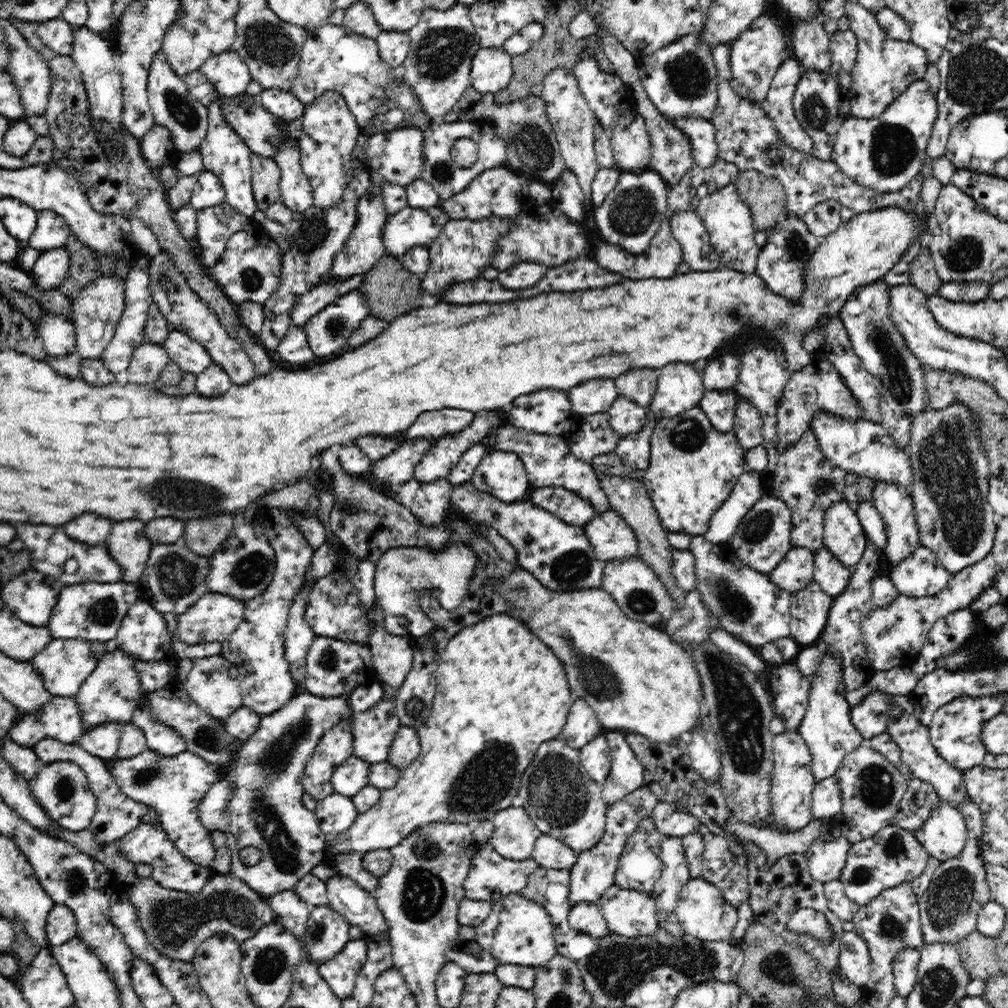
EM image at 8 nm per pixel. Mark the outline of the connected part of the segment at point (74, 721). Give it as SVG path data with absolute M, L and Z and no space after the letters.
M53 696L38 712L22 715L8 735L16 744L31 748L46 737L64 744L78 743L84 731L75 697Z

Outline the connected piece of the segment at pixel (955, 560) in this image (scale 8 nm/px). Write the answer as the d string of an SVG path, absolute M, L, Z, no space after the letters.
M964 403L942 410L927 408L914 414L908 443L914 480L908 486L913 499L920 546L937 554L954 574L982 560L993 547L998 515L988 503L989 478L993 472L981 448L980 425Z

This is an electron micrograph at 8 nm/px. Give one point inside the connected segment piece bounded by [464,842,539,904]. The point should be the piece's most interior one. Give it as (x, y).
(491, 877)

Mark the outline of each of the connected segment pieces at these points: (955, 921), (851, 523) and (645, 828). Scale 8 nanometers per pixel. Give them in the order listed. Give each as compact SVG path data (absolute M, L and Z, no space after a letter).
M970 797L964 798L962 808L959 809L963 814L967 826L967 838L965 848L960 855L950 860L941 861L938 869L933 873L932 882L930 882L927 892L928 896L922 896L920 900L920 923L923 936L923 944L926 943L956 943L958 944L967 934L975 930L978 922L978 914L984 904L992 901L990 889L986 883L985 865L982 859L981 838L982 821L981 812L977 804L972 802Z
M845 501L835 503L826 510L823 520L823 535L823 546L834 555L838 562L849 568L856 566L862 558L862 553L868 542L861 522L857 517L857 510L852 509Z
M644 818L630 834L614 878L614 885L624 889L652 893L662 873L658 844L664 836L652 818Z

